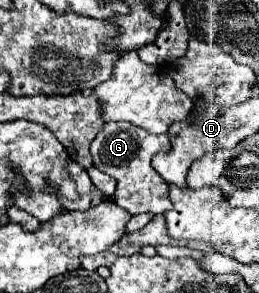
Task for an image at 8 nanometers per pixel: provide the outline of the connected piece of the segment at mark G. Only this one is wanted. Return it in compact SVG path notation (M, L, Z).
M105 123L103 131L91 143L91 155L93 155L95 167L117 179L113 201L119 207L127 209L131 215L137 215L137 213L159 215L173 208L169 199L168 184L163 179L157 179L157 173L151 167L151 157L155 153L167 153L169 149L171 149L171 143L167 133L151 135L145 129L135 127L131 123Z

